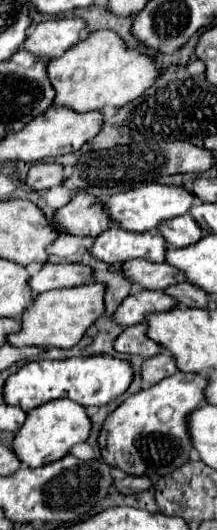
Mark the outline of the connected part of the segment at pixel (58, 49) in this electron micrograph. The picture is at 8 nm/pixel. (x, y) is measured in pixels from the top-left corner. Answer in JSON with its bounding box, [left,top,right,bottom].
[22,17,84,59]

